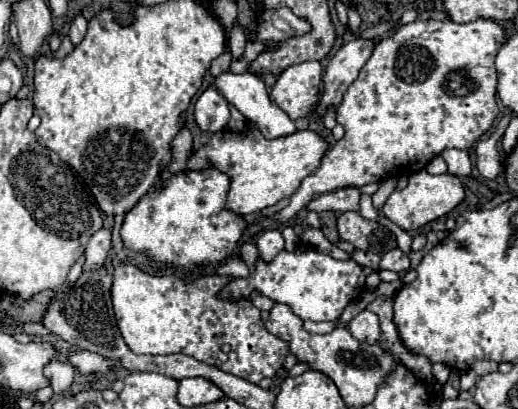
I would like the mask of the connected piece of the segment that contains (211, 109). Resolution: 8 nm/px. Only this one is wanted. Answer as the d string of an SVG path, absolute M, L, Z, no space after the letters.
M208 87L196 101L194 109L194 119L202 131L216 133L226 127L230 119L228 111L228 101L216 87Z

